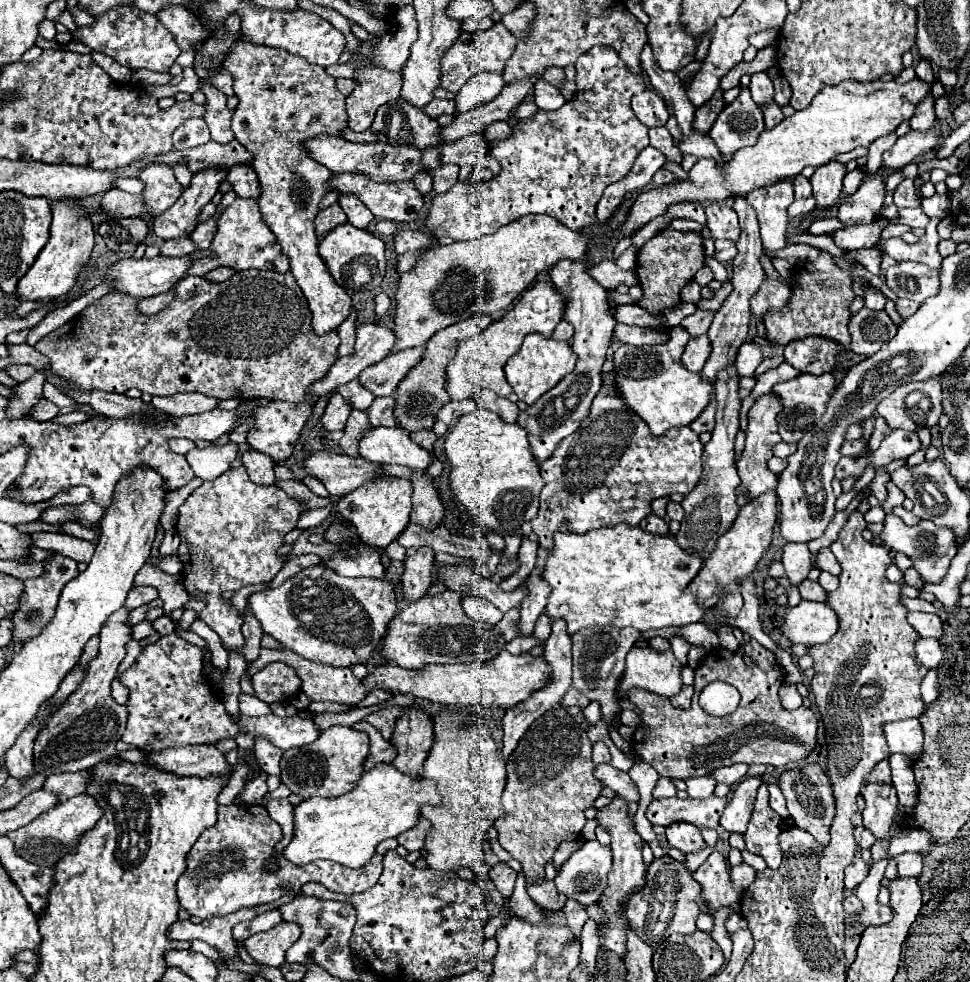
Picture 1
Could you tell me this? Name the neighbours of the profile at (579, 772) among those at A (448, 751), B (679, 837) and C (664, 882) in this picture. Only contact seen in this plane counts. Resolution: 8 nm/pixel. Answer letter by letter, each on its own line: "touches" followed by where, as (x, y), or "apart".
A: touches (502, 792)
B: apart
C: apart

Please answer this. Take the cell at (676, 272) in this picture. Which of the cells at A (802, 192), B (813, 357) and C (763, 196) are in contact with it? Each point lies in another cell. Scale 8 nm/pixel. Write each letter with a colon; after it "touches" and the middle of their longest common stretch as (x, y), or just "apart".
A: apart
B: apart
C: apart

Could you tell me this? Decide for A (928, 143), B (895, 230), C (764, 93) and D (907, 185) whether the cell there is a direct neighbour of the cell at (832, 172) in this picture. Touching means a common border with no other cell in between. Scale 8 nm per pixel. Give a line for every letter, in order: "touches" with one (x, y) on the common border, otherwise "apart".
A: apart
B: apart
C: apart
D: apart

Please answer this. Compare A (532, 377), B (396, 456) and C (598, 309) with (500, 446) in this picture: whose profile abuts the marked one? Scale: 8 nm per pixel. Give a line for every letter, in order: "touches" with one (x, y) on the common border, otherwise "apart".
A: apart
B: apart
C: touches (529, 443)

